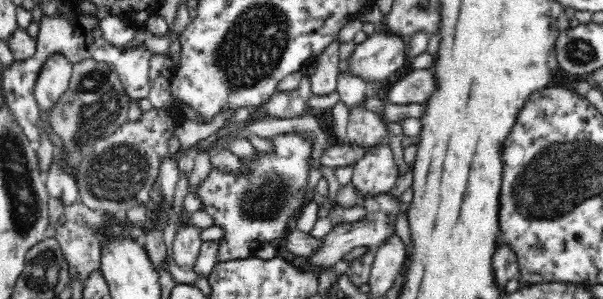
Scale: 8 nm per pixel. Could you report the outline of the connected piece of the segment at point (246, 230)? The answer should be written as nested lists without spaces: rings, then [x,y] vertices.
[[[297,130],[297,132],[281,132],[277,135],[272,135],[269,138],[269,143],[271,143],[271,151],[258,151],[257,155],[253,157],[253,159],[247,159],[247,157],[241,157],[238,159],[240,161],[240,165],[244,167],[244,169],[231,171],[227,168],[219,168],[217,166],[211,166],[211,171],[207,173],[207,177],[197,185],[197,189],[195,189],[195,193],[197,193],[197,199],[201,201],[201,205],[203,205],[203,209],[207,212],[211,219],[213,220],[213,225],[217,225],[217,227],[221,227],[223,229],[223,237],[216,241],[217,248],[217,262],[223,261],[231,261],[235,259],[246,259],[251,258],[255,255],[256,251],[264,244],[268,244],[270,241],[274,244],[276,239],[285,238],[288,235],[288,232],[292,229],[293,221],[300,215],[301,211],[303,211],[303,207],[307,203],[309,203],[310,195],[309,194],[309,173],[311,173],[311,157],[313,156],[313,135],[309,132],[301,132]]]

